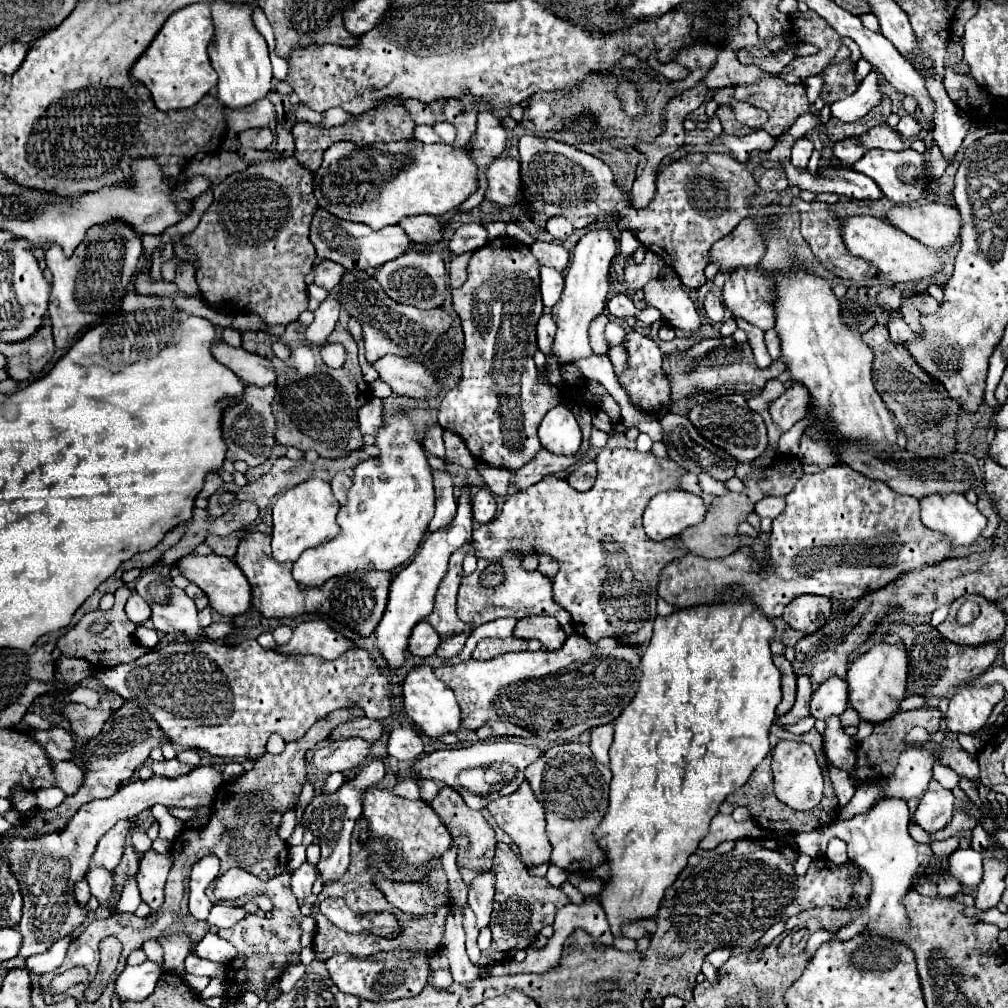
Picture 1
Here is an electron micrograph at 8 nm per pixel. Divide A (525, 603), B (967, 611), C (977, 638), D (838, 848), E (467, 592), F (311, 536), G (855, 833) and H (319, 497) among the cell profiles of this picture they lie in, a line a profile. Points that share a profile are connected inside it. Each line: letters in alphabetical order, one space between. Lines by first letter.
A E
B
C
D
F H
G

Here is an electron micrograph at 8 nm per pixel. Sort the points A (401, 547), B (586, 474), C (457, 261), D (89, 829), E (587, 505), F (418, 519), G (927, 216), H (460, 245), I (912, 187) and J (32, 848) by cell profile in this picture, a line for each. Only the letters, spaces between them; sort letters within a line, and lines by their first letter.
A F
B
C
D J
E
G
H
I

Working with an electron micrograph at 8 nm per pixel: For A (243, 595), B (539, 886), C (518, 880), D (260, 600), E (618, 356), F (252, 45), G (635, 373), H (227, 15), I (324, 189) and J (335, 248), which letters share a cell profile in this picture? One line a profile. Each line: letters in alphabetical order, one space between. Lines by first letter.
A
B C
D
E
F H
G
I
J

